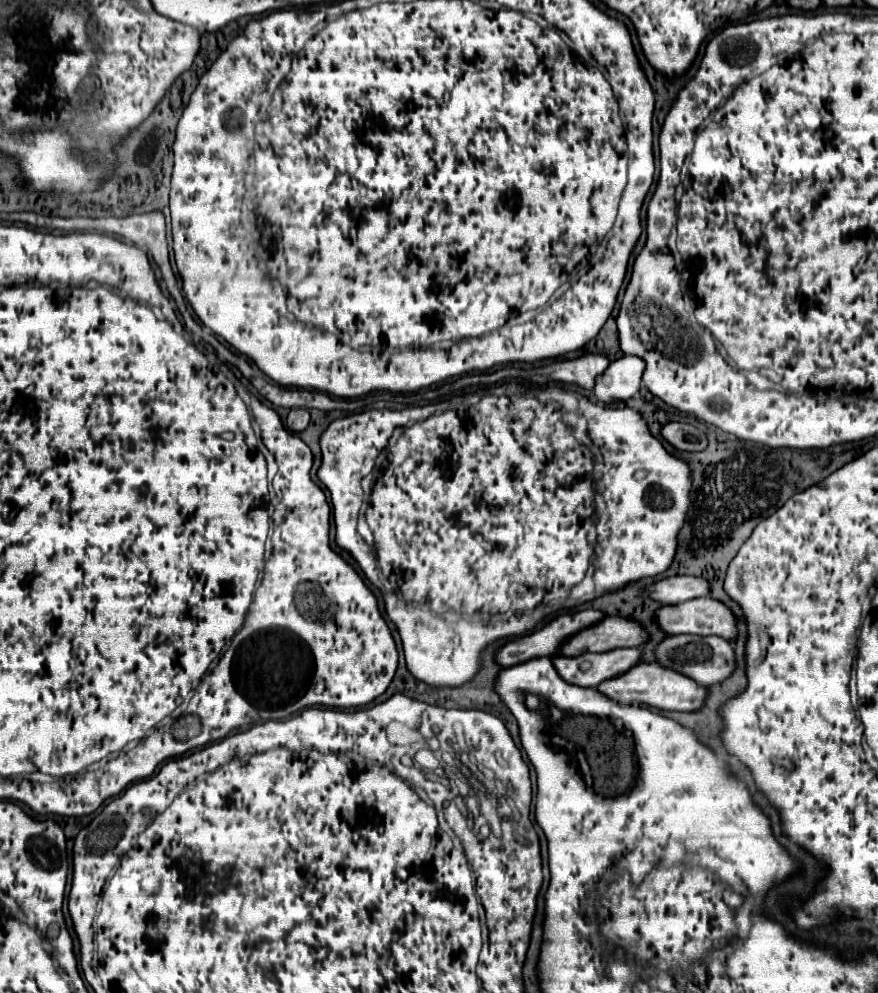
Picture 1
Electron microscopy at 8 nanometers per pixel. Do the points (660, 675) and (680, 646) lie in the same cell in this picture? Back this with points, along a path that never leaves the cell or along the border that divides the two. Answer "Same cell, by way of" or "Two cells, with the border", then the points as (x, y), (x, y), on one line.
Two cells, with the border (657, 661), (668, 668), (672, 668), (672, 670), (684, 673), (702, 686), (709, 687)

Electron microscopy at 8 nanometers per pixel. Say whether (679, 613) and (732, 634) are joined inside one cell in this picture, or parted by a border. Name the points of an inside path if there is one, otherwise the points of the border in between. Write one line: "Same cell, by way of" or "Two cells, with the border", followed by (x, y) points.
Same cell, by way of (708, 620)

